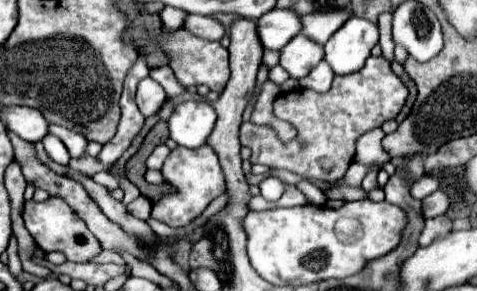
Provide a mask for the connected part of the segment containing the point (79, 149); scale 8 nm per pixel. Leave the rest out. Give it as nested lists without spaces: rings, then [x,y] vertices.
[[[49,125],[49,133],[55,135],[55,137],[59,137],[59,139],[65,143],[67,151],[71,153],[71,157],[81,157],[81,155],[85,155],[87,139],[85,139],[81,133],[75,133],[75,131],[65,129],[65,127],[61,127],[61,125]]]

